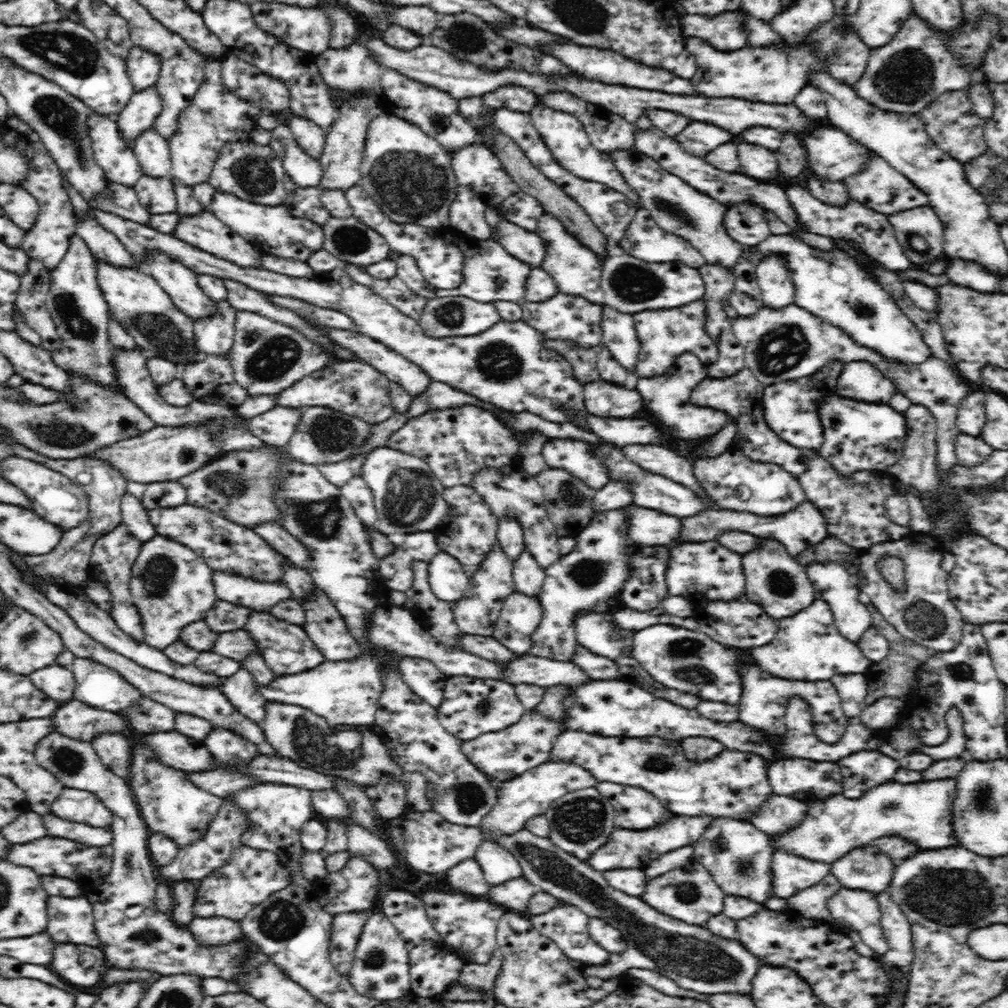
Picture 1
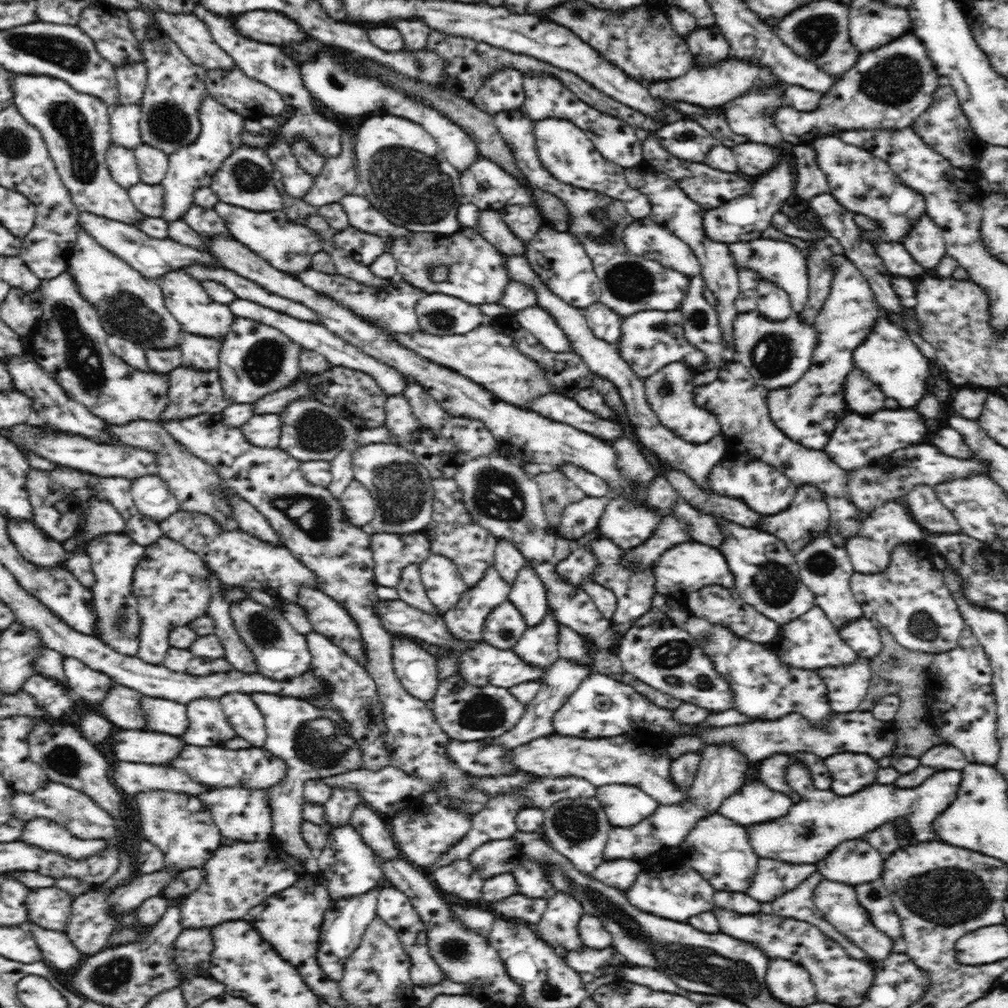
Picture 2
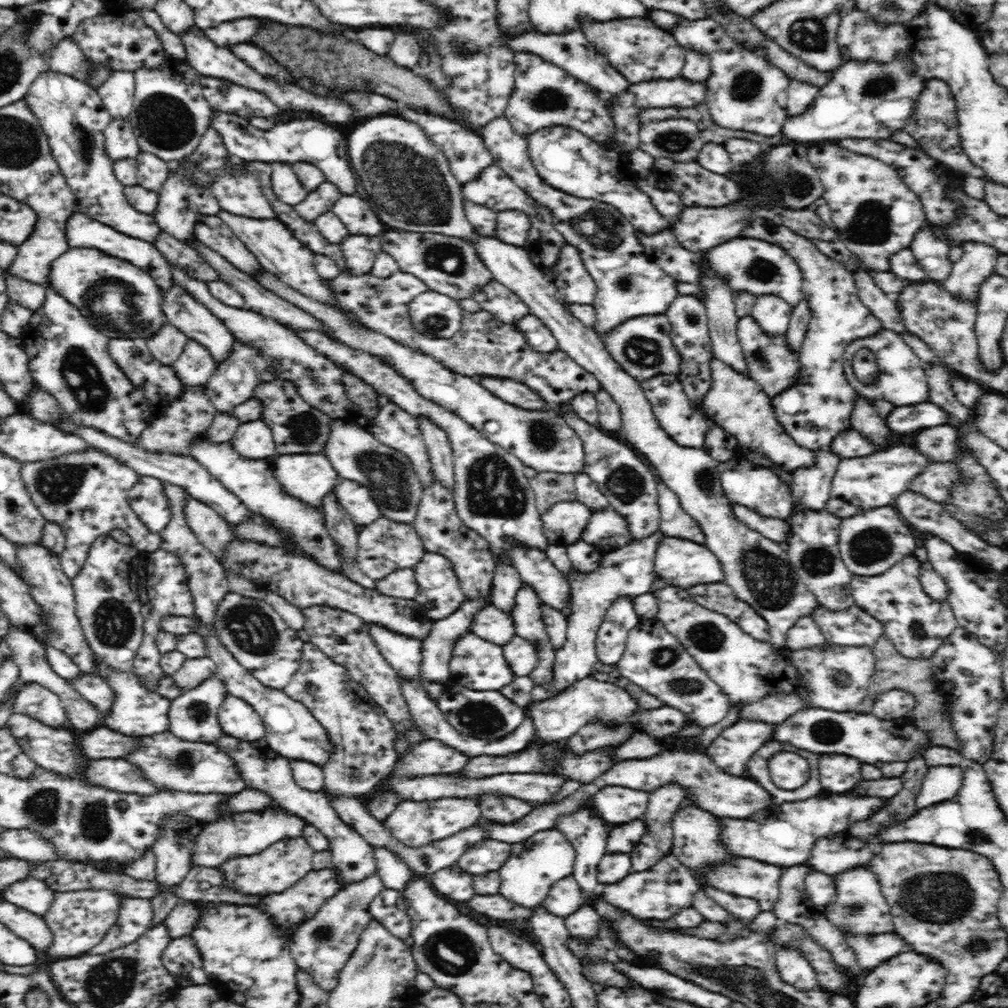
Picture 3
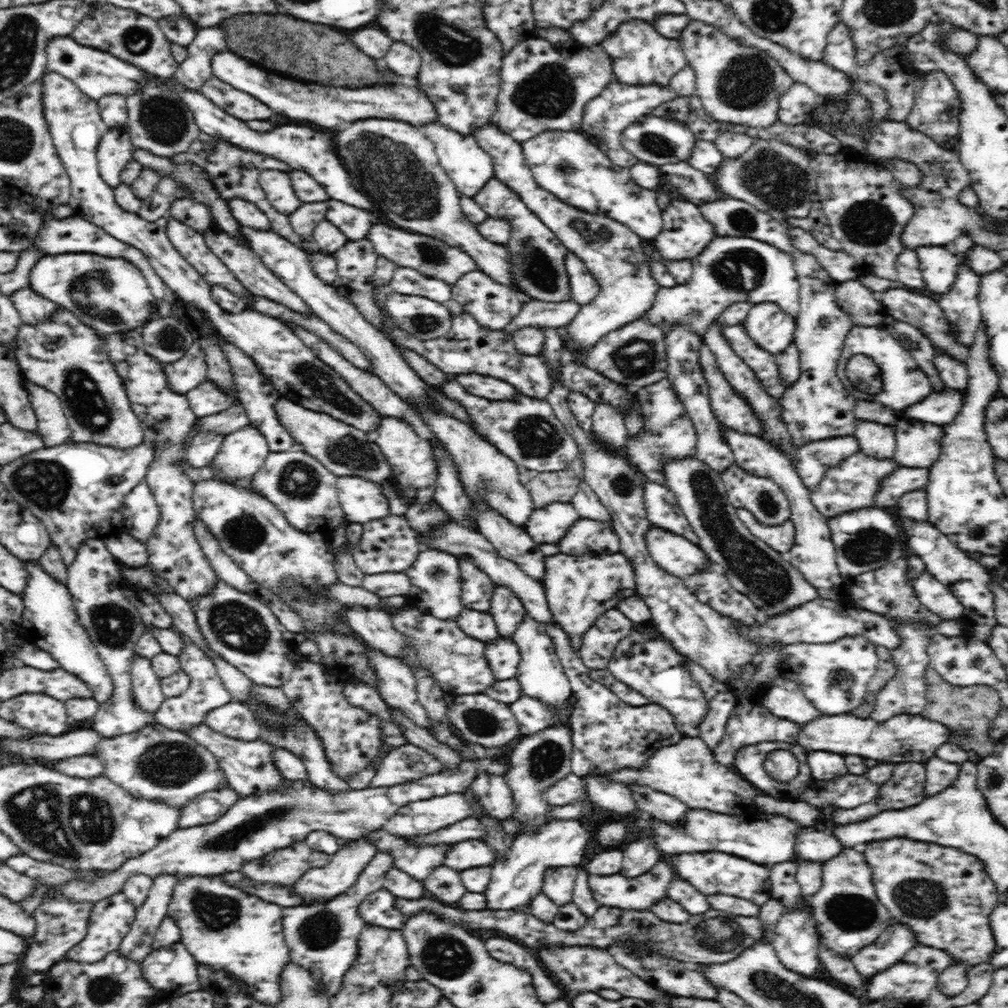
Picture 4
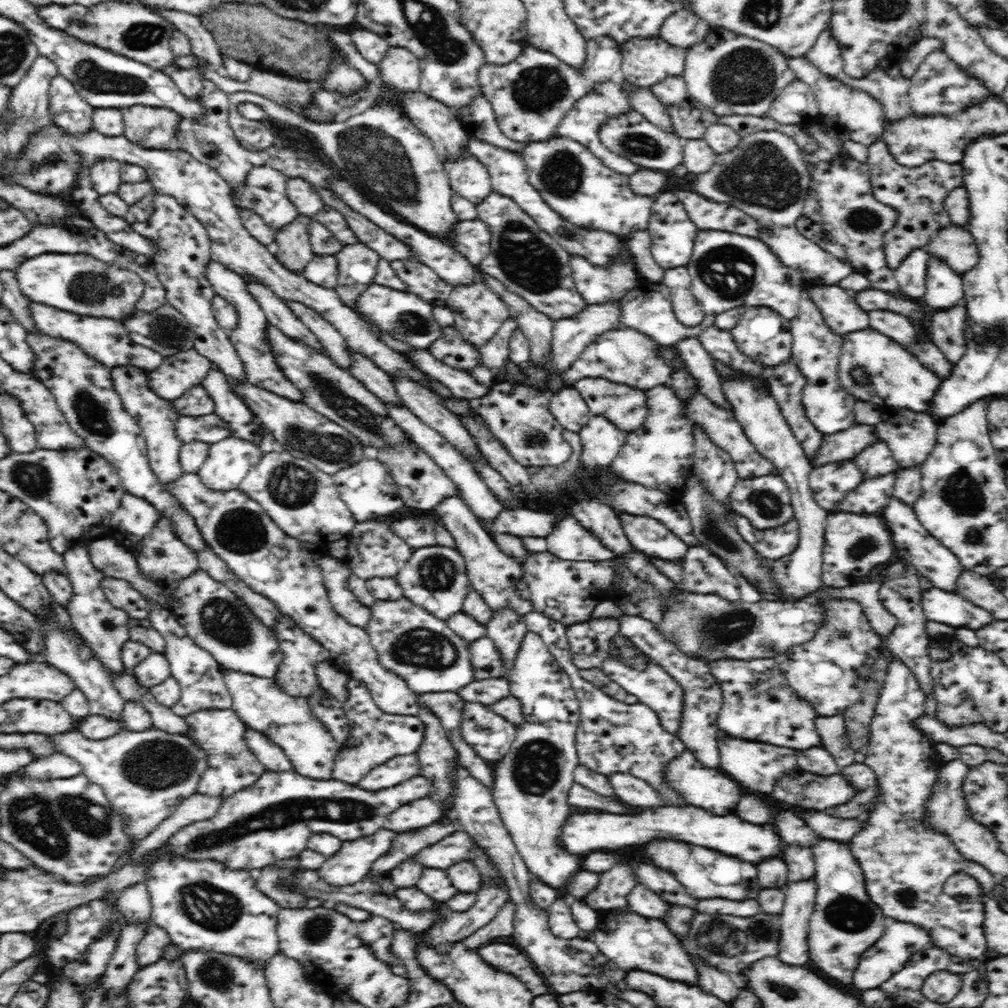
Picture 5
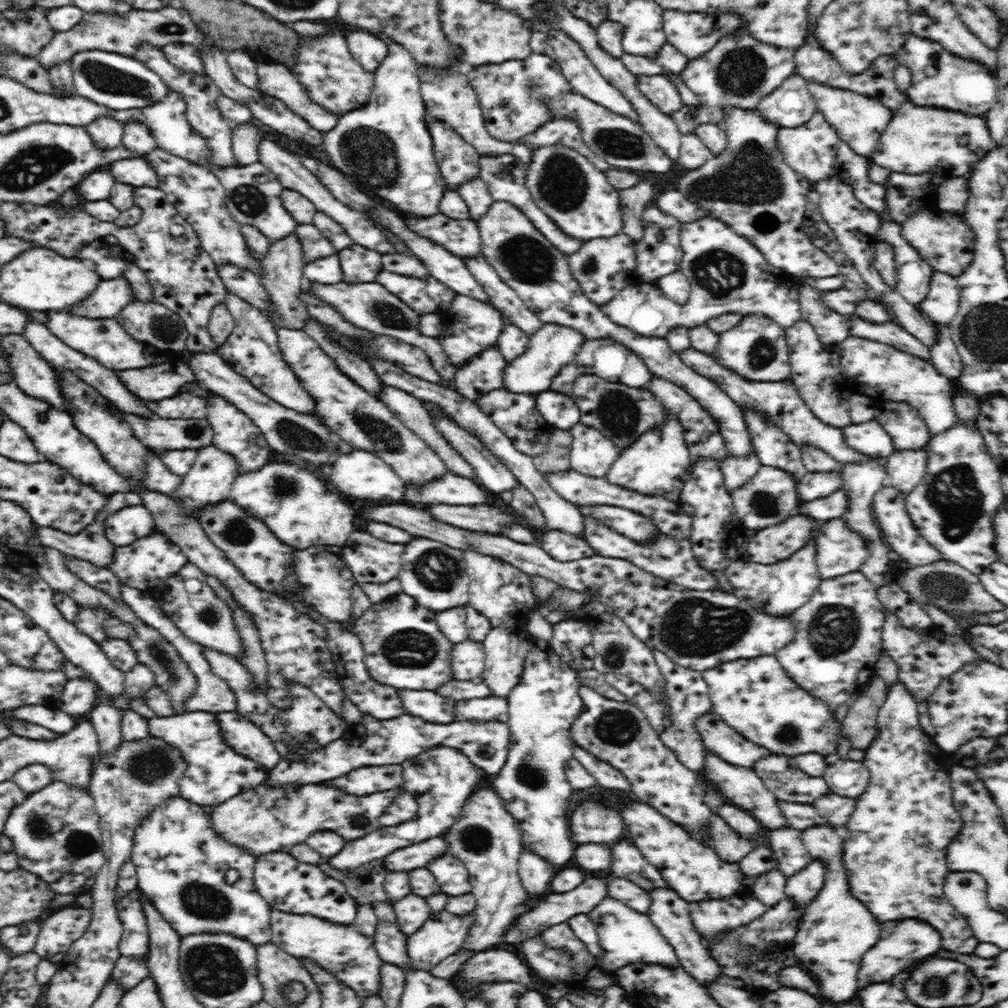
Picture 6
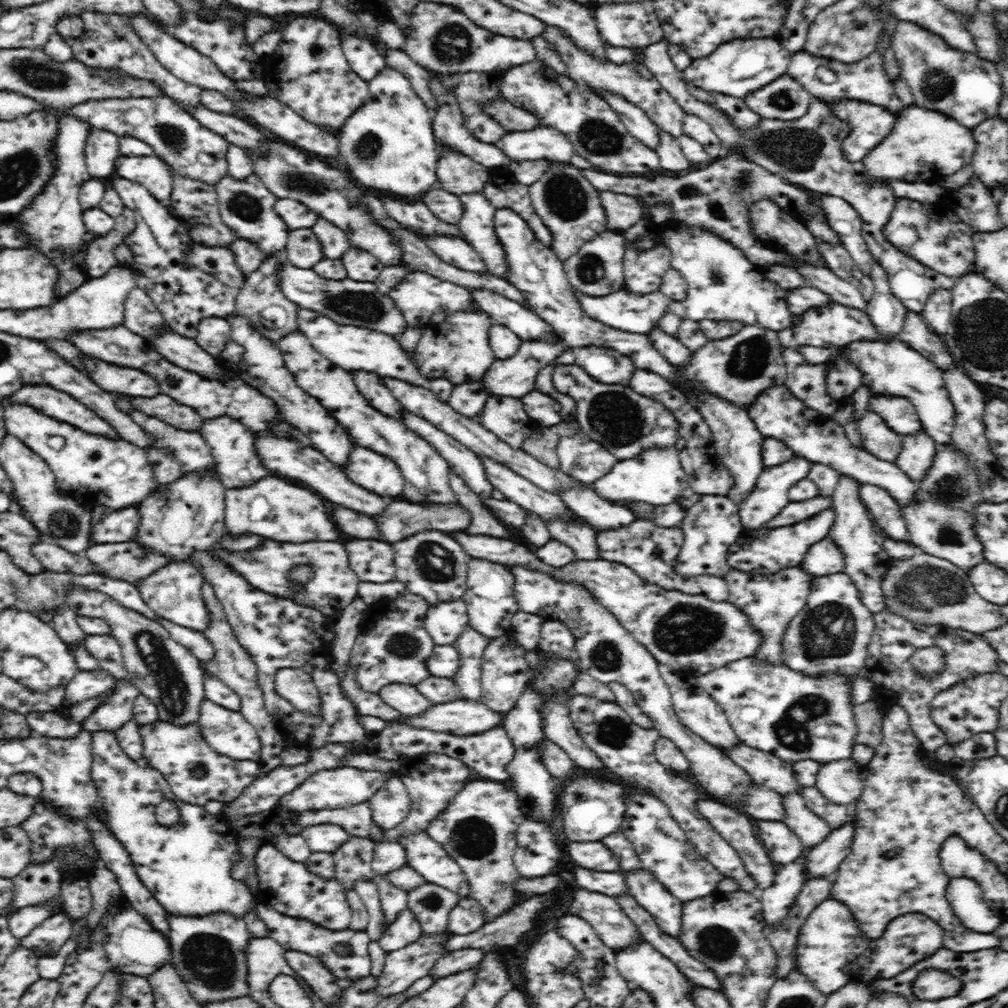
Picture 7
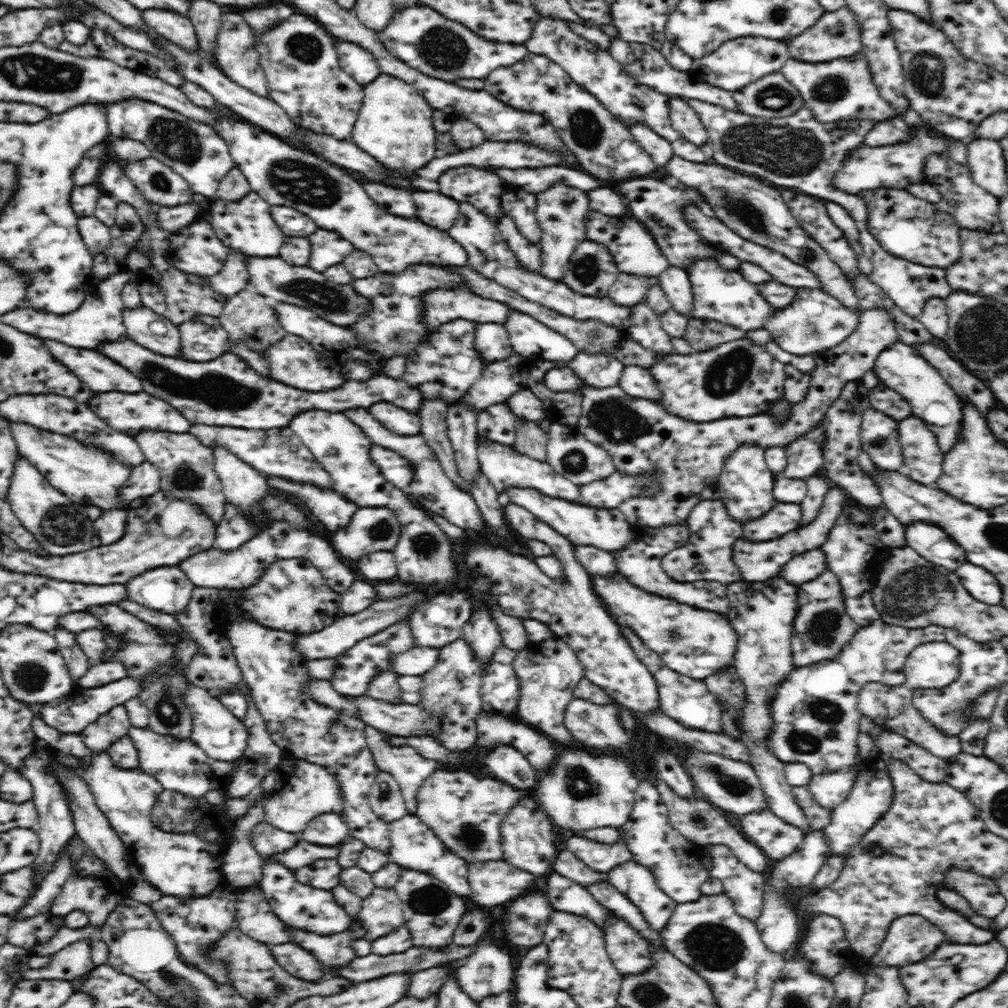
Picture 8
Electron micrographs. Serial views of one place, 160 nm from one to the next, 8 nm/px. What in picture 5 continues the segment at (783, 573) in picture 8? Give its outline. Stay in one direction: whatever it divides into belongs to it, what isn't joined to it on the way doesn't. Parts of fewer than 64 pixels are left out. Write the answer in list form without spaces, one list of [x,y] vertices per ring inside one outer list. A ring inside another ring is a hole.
[[[830,512],[825,525],[821,572],[821,579],[825,586],[836,587],[844,581],[858,580],[864,577],[870,568],[887,564],[887,560],[890,560],[894,554],[895,546],[889,528],[883,519],[873,514]]]

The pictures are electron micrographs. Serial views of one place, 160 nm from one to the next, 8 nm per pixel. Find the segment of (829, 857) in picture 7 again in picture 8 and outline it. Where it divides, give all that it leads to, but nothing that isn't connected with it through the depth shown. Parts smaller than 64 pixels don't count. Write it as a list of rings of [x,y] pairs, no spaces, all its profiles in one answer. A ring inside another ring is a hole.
[[[890,730],[882,731],[882,734],[875,740],[875,745],[869,755],[861,757],[861,759],[862,770],[856,774],[856,780],[849,795],[836,808],[832,809],[830,824],[823,828],[830,848],[828,856],[846,856],[854,846],[860,843],[866,832],[869,832],[872,826],[882,818],[882,814],[890,808],[892,798],[894,798],[894,785],[892,785],[892,777],[888,775],[886,766],[892,760],[906,762],[918,776],[922,776],[924,780],[932,783],[939,783],[944,780],[946,766],[948,766],[946,760],[932,756],[928,750],[920,748],[918,744],[914,744],[914,742],[906,740],[904,736]]]

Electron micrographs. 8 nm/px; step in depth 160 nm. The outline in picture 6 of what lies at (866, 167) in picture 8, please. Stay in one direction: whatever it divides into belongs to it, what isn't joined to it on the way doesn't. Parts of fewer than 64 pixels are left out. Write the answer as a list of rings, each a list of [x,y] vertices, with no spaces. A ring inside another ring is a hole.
[[[906,101],[882,131],[880,140],[869,159],[891,172],[922,174],[940,172],[947,177],[967,176],[972,172],[974,162],[992,150],[992,142],[985,115],[970,116],[963,112],[918,106]]]

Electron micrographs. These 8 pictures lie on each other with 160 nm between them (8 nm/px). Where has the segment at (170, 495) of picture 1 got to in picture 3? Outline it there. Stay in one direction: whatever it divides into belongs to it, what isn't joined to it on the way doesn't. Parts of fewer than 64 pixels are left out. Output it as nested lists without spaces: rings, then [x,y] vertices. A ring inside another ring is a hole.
[[[141,476],[130,490],[128,501],[150,532],[160,532],[170,520],[170,501],[164,493],[164,482],[152,476]]]

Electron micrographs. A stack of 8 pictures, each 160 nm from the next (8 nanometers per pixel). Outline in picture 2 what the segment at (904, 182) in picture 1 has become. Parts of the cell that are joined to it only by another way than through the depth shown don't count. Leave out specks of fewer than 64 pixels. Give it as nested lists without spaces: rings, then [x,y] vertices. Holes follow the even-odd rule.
[[[826,135],[826,138],[818,138],[810,144],[816,150],[818,167],[826,175],[829,184],[829,193],[849,212],[864,214],[866,218],[873,220],[877,224],[875,231],[861,230],[862,240],[868,243],[874,242],[895,242],[902,243],[904,236],[910,232],[912,224],[920,220],[920,216],[925,214],[925,198],[920,194],[910,196],[910,210],[908,212],[892,212],[888,204],[884,202],[886,196],[894,196],[896,184],[902,182],[900,175],[892,172],[886,161],[876,158],[871,152],[846,144],[837,135]]]

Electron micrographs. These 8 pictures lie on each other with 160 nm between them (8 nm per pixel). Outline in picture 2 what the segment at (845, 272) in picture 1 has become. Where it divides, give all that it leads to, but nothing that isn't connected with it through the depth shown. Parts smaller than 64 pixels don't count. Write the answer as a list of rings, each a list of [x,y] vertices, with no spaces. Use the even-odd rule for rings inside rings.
[[[758,238],[751,241],[740,241],[728,244],[737,270],[749,268],[753,270],[759,279],[774,283],[778,288],[785,290],[790,297],[791,307],[795,314],[802,312],[807,305],[806,299],[809,293],[809,280],[807,271],[807,251],[796,248],[794,244],[788,244],[785,240],[772,238]],[[878,306],[880,318],[864,342],[854,350],[854,364],[874,384],[880,386],[886,398],[894,398],[902,408],[912,408],[926,392],[926,378],[929,378],[929,361],[920,353],[909,334],[887,319],[888,310]]]

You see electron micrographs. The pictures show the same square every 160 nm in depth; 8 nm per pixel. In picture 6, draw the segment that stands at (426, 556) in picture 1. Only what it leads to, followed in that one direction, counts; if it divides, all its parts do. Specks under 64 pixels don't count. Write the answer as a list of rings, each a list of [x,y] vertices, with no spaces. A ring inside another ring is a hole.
[[[356,530],[342,546],[342,556],[358,583],[384,584],[397,578],[404,547],[372,538],[366,530]]]

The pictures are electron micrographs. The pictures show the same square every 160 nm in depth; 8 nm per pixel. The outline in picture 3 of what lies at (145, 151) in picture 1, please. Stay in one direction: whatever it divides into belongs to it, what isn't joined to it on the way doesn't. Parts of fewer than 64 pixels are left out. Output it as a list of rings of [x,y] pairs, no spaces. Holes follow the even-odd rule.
[[[140,152],[135,160],[137,161],[137,184],[152,192],[158,192],[171,172],[168,164],[148,152]]]

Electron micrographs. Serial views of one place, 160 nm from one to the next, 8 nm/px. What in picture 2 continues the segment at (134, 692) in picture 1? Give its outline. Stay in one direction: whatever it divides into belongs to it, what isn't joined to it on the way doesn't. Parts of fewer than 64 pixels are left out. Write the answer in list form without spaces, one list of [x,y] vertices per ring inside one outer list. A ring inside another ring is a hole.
[[[64,658],[63,669],[70,690],[92,707],[99,705],[106,698],[108,689],[116,684],[107,674],[92,670],[76,658]]]

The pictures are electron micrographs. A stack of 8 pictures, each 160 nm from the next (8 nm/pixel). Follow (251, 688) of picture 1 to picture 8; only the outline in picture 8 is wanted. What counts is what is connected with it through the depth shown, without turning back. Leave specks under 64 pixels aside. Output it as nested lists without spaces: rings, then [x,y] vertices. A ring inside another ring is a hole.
[[[131,727],[127,736],[138,751],[140,769],[155,778],[164,789],[180,792],[196,799],[203,797],[208,790],[220,790],[225,794],[231,772],[237,767],[235,761],[226,762],[210,758],[190,738],[178,740],[173,736],[162,736],[148,727]]]

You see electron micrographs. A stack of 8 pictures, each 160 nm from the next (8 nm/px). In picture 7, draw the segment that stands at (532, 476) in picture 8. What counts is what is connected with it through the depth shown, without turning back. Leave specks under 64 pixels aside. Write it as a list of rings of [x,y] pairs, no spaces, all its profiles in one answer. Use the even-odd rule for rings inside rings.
[[[572,486],[572,488],[564,490],[558,496],[567,508],[570,508],[579,517],[584,518],[594,530],[619,529],[627,527],[631,522],[638,520],[632,509],[606,499],[600,499],[589,488]]]

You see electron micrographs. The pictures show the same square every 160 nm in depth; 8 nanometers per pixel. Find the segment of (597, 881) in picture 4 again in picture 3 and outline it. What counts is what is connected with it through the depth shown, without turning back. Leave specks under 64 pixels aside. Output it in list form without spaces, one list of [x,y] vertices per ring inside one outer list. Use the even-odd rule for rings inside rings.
[[[670,854],[666,858],[662,858],[656,866],[652,866],[644,872],[628,874],[624,880],[620,880],[616,884],[606,884],[598,891],[602,900],[620,910],[626,910],[636,918],[666,920],[668,916],[676,914],[678,910],[692,906],[692,894],[700,888],[700,882],[699,878],[694,876],[694,872],[690,872],[690,869],[677,860],[677,856]]]

